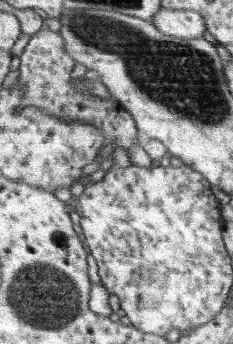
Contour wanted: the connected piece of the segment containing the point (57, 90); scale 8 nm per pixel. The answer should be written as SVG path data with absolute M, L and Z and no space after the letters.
M47 28L30 37L17 64L18 81L25 89L22 95L22 106L36 106L46 113L59 115L66 121L81 121L99 127L106 132L106 144L116 144L127 152L132 146L142 141L142 135L133 115L122 104L112 99L103 99L92 94L83 94L73 82L73 68L78 62L68 53L64 36Z

